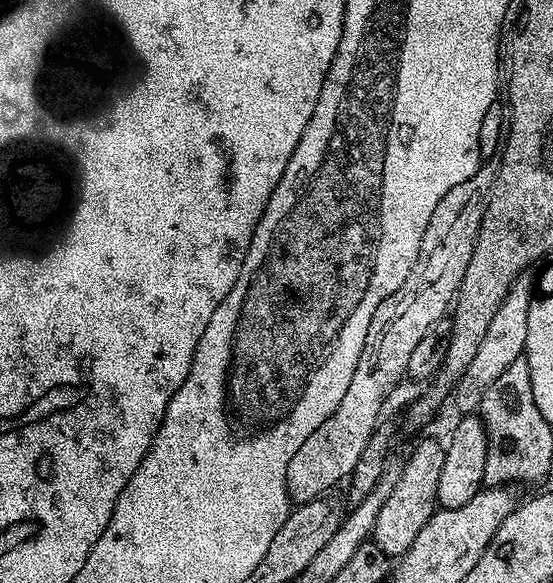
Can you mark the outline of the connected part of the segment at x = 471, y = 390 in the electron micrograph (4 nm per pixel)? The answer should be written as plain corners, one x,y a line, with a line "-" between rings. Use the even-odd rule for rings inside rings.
522,275
512,284
506,299
502,299
497,313
494,314
494,319
490,322
490,328
482,338
482,344
478,346
478,351
470,362
470,367
466,367
466,371
454,386
457,414
475,414
482,403
482,395
486,395
486,390
494,384
494,379
501,377
506,367
514,363
514,359
523,357
526,343
526,315
530,311
533,296
533,278
531,281
528,275

